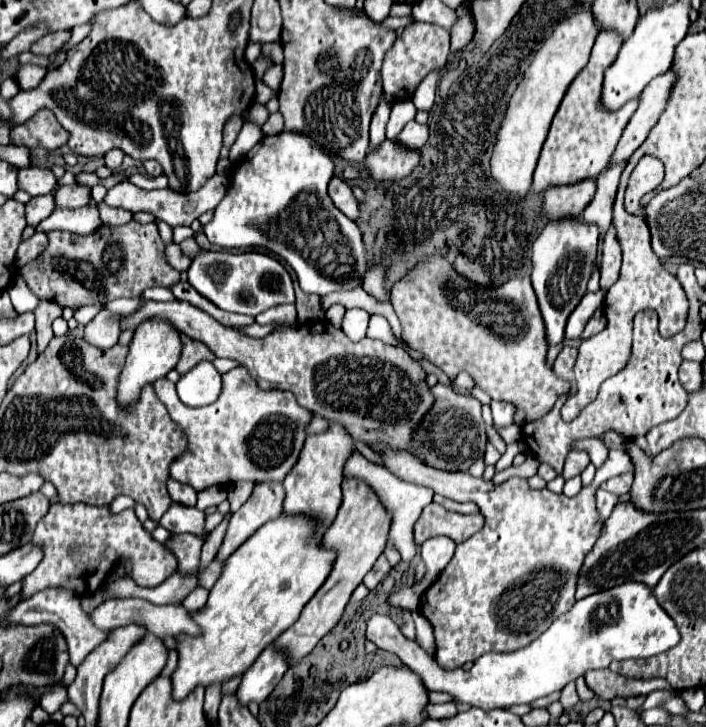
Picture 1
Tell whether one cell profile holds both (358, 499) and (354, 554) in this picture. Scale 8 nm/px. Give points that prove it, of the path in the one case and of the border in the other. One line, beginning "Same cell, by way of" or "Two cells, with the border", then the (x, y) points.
Same cell, by way of (365, 527)

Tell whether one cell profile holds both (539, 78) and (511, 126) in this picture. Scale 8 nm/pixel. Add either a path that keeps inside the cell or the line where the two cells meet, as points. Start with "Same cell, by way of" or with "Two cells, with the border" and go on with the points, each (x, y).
Same cell, by way of (533, 103)

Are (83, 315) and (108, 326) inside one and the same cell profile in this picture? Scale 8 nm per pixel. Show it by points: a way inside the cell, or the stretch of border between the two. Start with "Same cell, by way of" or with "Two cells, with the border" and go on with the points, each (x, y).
Two cells, with the border (81, 330), (100, 310), (105, 309)

